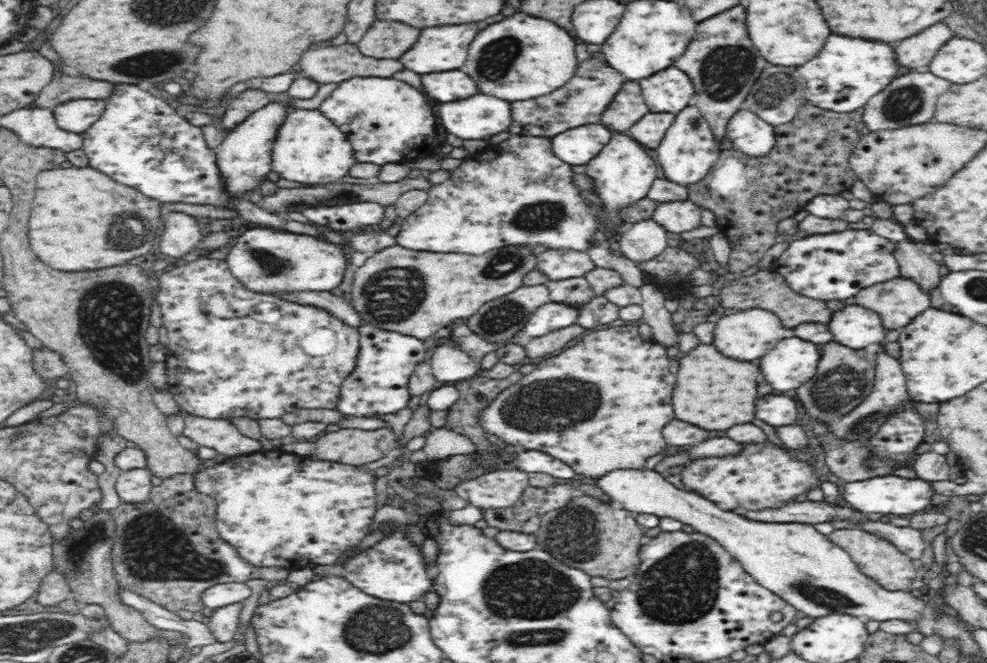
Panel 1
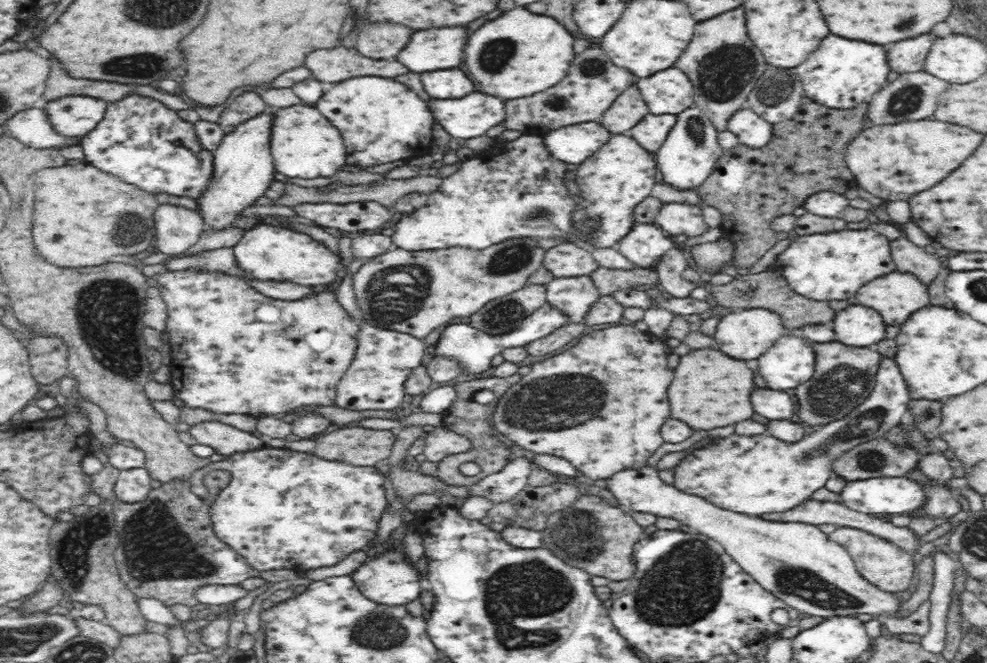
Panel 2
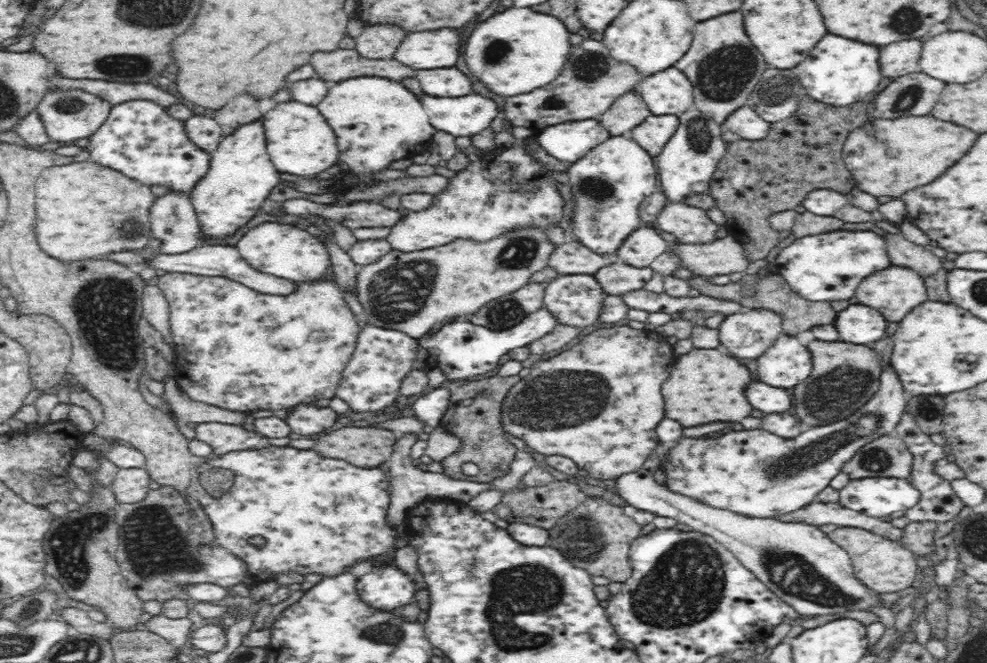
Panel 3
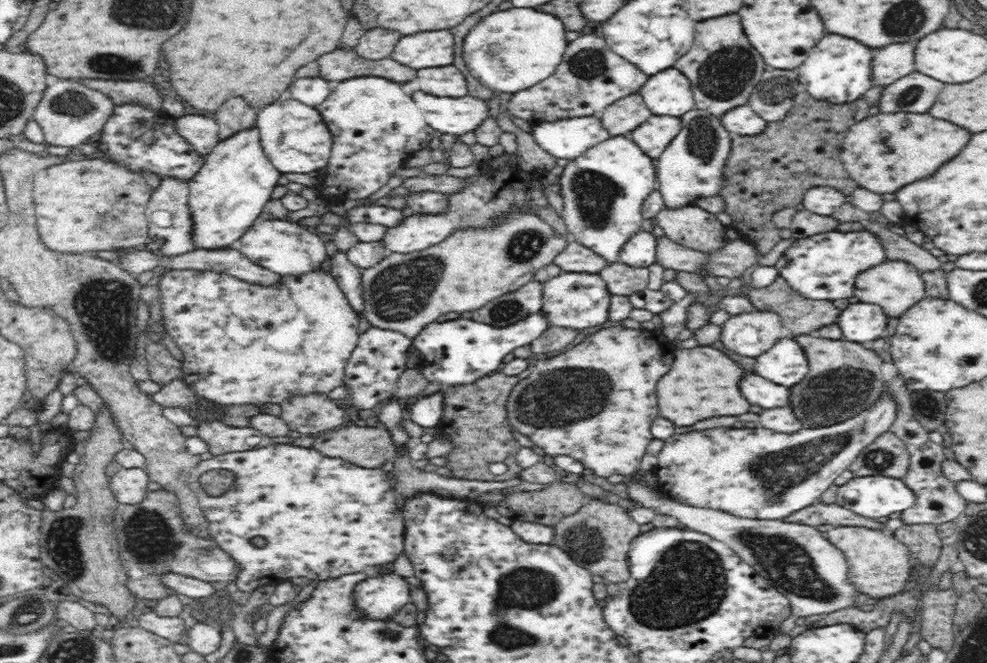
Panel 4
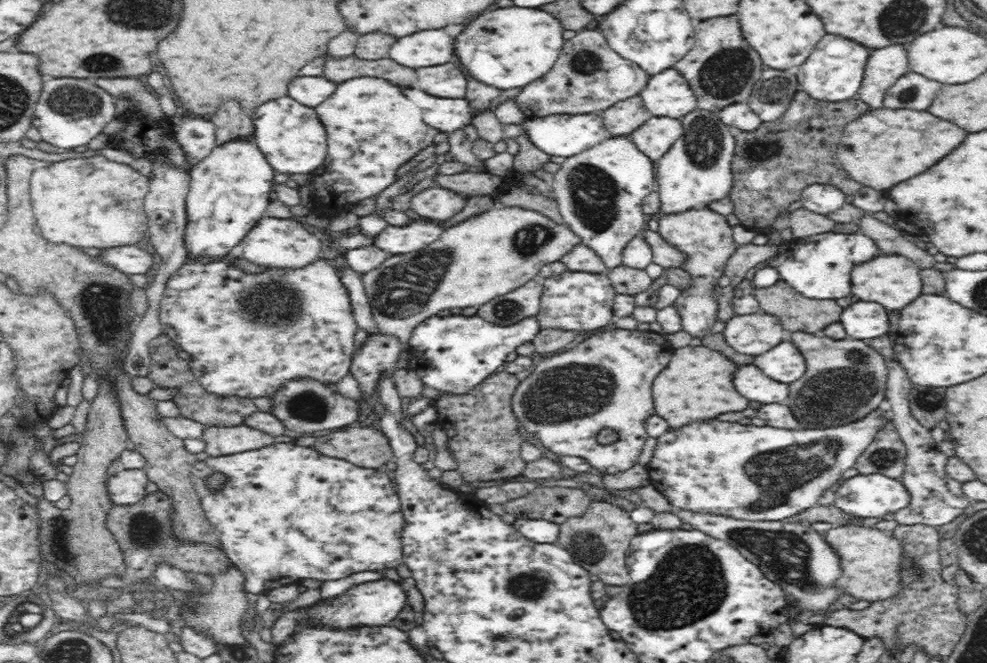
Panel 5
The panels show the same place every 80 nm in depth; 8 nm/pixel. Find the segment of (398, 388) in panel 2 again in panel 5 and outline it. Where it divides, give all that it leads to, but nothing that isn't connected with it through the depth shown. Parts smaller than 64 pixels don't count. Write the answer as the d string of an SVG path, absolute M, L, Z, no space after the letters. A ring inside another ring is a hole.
M378 333L372 335L363 347L353 353L349 372L359 382L361 395L372 396L378 390L378 380L384 372L394 372L400 354L400 343L396 337Z

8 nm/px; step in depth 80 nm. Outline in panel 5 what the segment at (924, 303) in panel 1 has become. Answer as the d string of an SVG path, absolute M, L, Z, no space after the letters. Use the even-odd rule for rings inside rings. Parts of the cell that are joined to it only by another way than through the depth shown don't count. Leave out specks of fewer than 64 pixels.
M880 253L872 260L866 260L864 268L856 268L856 276L852 276L852 294L864 302L881 304L886 311L902 311L922 293L920 268L909 258L901 254Z

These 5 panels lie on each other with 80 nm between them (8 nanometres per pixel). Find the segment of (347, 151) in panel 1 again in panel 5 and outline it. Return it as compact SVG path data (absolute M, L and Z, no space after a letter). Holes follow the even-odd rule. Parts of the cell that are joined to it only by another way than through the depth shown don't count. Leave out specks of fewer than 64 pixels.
M284 96L256 108L256 116L252 116L252 122L254 122L252 124L254 143L264 153L264 157L276 173L308 174L324 162L327 146L326 130L320 124L314 108Z

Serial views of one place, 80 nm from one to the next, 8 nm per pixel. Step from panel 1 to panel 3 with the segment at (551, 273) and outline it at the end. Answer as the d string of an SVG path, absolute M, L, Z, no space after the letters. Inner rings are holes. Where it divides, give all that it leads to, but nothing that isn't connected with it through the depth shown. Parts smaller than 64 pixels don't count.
M573 240L558 245L550 255L549 265L560 274L594 274L610 264L604 255L596 254L582 243Z

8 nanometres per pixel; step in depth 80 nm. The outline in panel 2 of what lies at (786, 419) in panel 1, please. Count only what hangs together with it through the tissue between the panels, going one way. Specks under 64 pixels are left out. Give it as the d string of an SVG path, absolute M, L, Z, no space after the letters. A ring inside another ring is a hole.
M756 388L752 394L752 404L756 414L770 420L794 420L794 402L786 392L772 392L770 388Z

